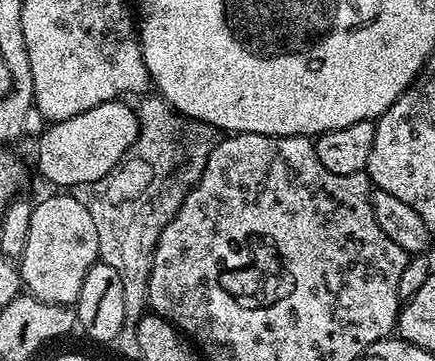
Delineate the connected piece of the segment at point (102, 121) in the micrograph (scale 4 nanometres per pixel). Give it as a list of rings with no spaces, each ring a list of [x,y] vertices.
[[[120,98],[118,100],[110,100],[109,102],[101,102],[101,106],[93,106],[93,110],[85,110],[85,114],[77,114],[73,118],[65,118],[64,120],[56,120],[54,122],[48,123],[46,125],[47,129],[43,132],[43,137],[39,140],[39,172],[48,180],[51,184],[60,184],[60,189],[63,190],[75,190],[75,187],[80,184],[80,186],[86,186],[89,184],[95,184],[97,181],[103,179],[105,174],[109,174],[119,165],[119,160],[123,155],[129,150],[129,146],[133,146],[133,142],[137,138],[139,133],[139,118],[134,107],[131,108],[127,105],[128,101],[126,99]]]

